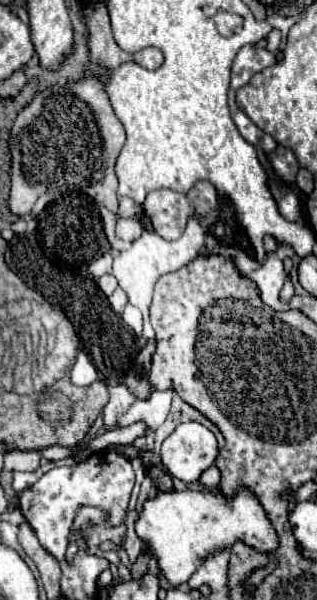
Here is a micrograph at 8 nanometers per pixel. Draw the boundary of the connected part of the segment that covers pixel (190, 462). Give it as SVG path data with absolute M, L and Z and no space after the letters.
M199 423L179 425L161 445L163 467L183 483L199 481L201 473L215 463L217 439Z

